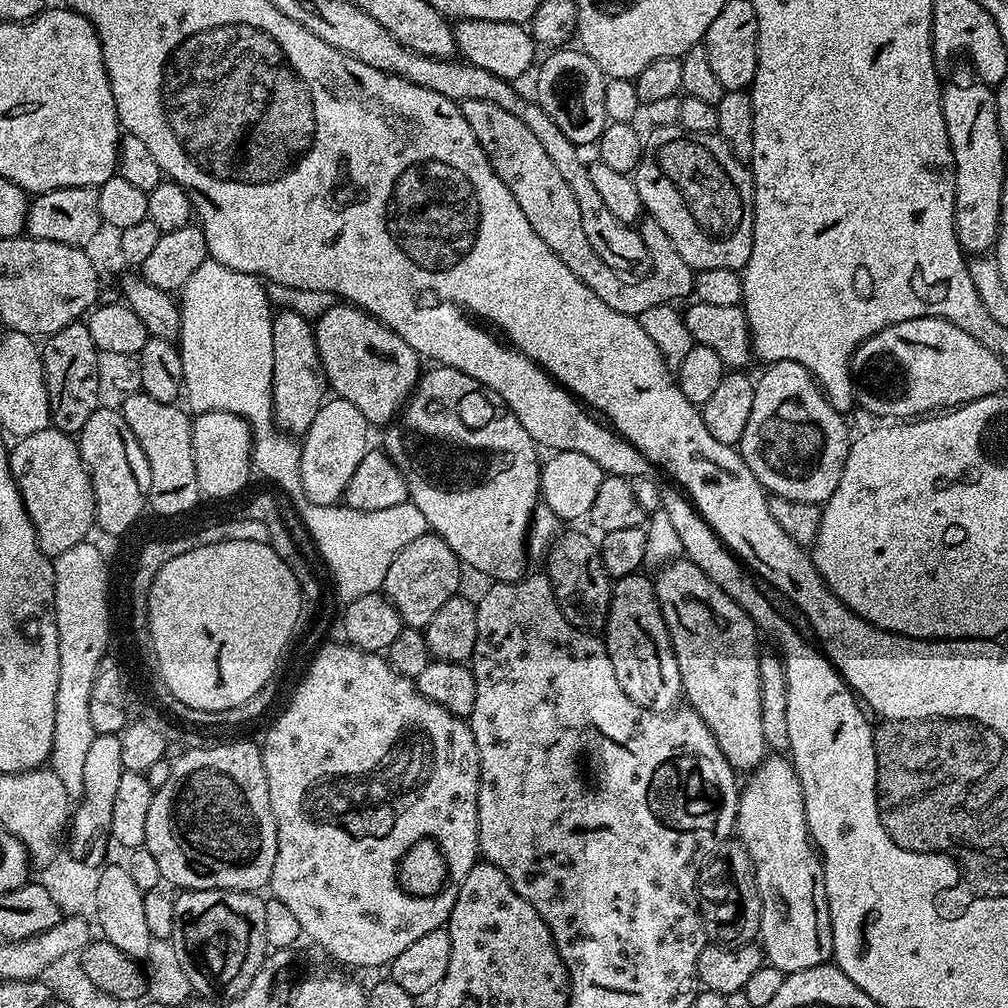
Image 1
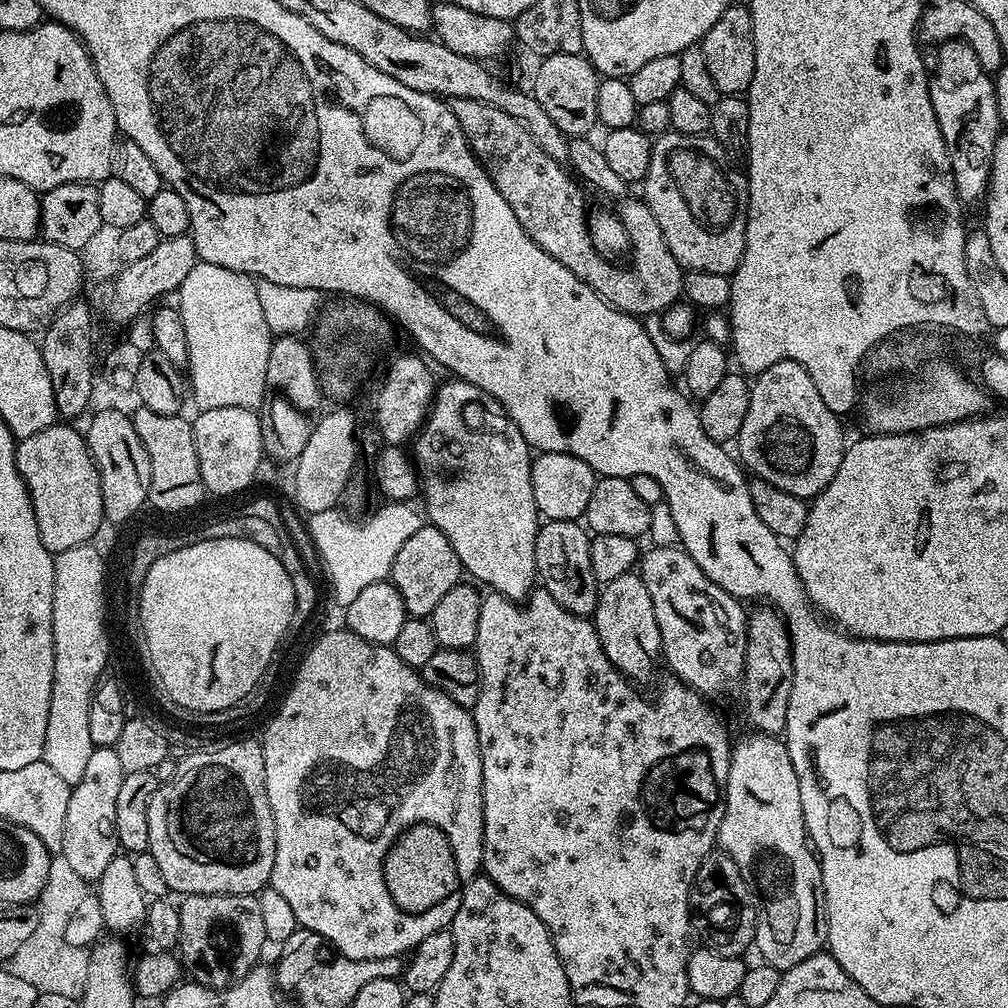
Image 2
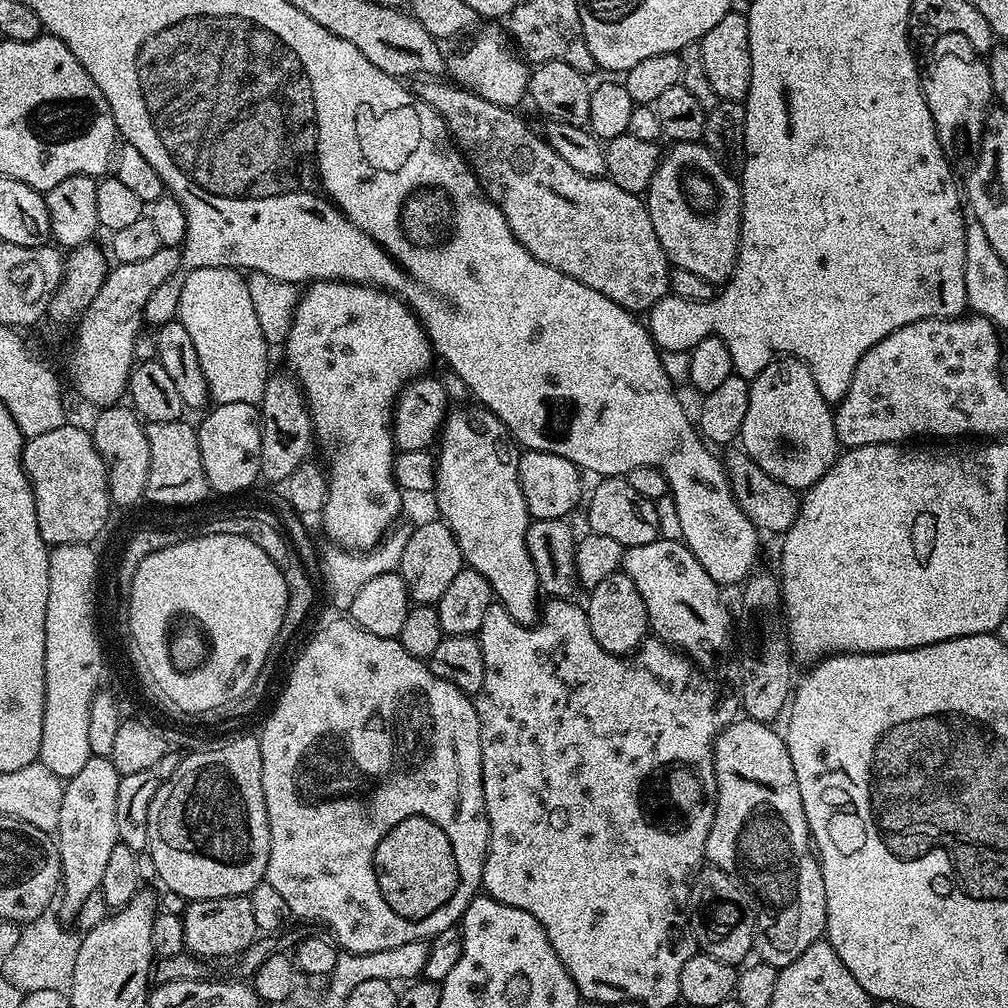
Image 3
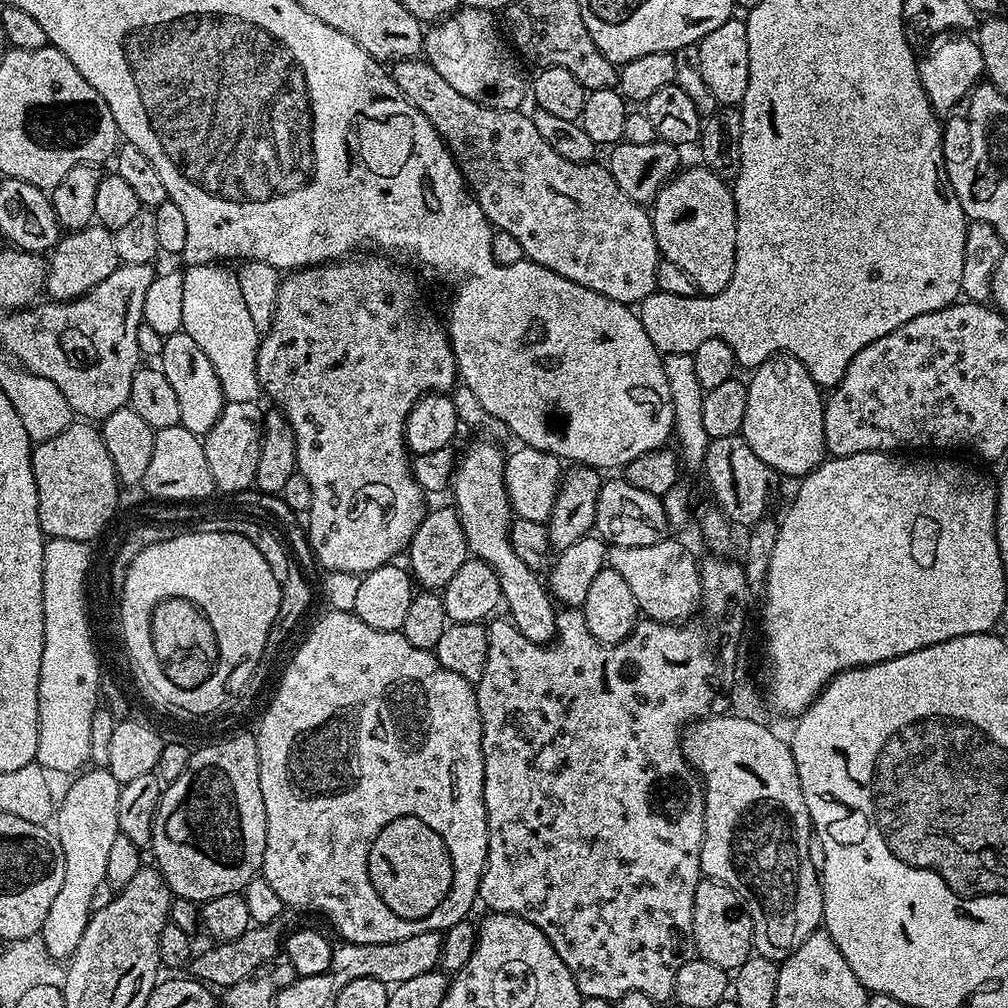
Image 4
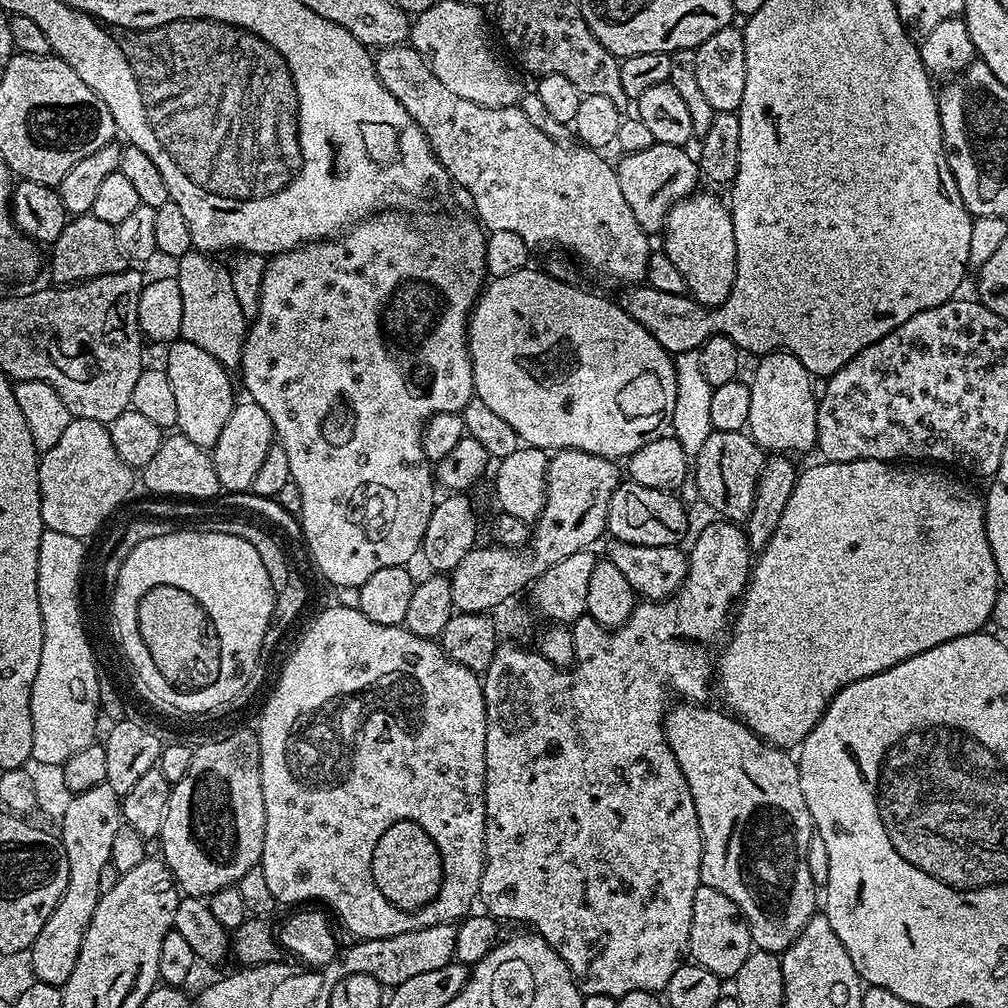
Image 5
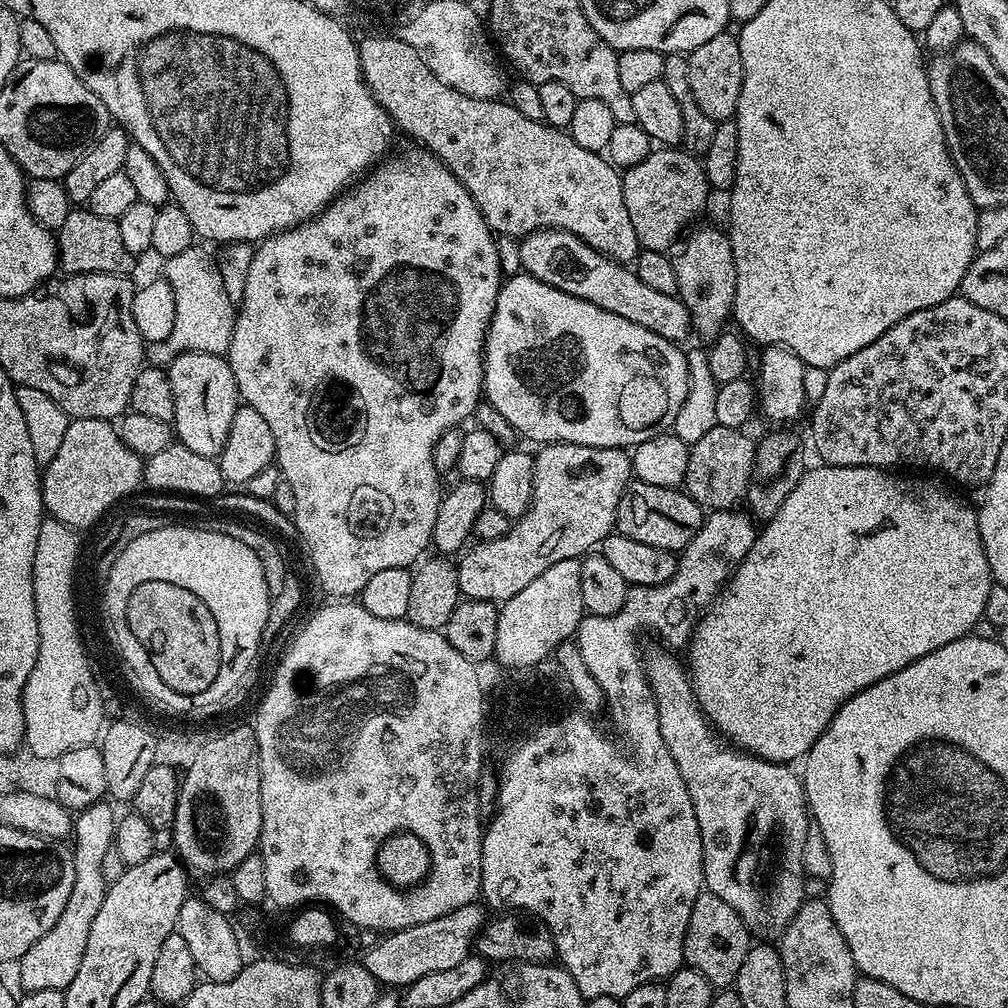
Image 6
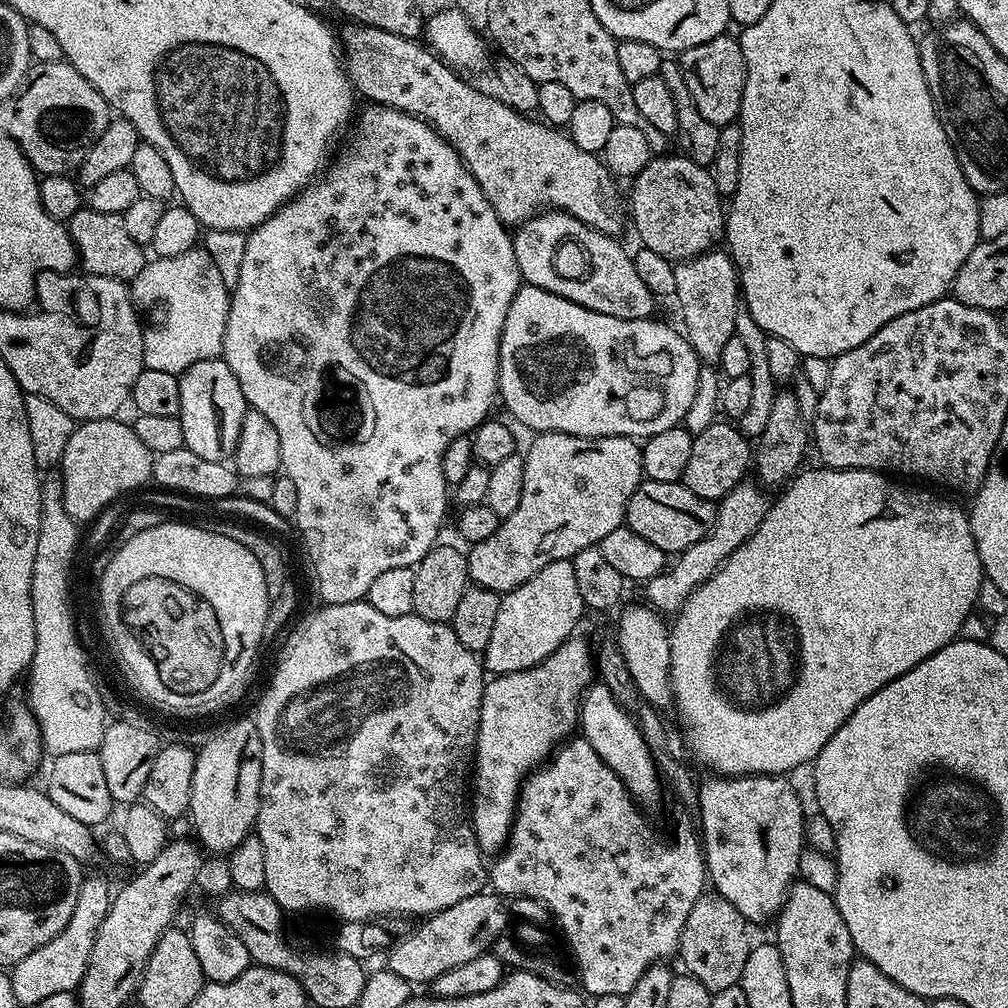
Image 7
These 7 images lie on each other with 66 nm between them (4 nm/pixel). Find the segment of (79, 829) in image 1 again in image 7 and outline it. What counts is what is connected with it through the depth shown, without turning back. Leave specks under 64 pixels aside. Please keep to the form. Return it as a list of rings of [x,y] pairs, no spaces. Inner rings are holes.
[[[85,875],[81,879],[70,922],[66,922],[64,929],[54,938],[50,938],[46,946],[38,946],[34,954],[26,954],[22,962],[12,965],[10,975],[17,1005],[31,1006],[42,998],[63,992],[75,993],[79,989],[84,981],[94,938],[98,934],[102,918],[106,918],[112,897],[113,893],[110,888],[108,892],[108,884],[102,877]]]

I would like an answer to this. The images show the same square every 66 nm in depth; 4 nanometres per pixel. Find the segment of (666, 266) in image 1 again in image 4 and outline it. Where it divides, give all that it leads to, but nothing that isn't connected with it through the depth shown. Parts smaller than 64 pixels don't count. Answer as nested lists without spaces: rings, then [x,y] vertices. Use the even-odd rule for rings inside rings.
[[[413,58],[411,60],[398,60],[391,65],[390,75],[392,80],[398,86],[398,90],[402,90],[402,94],[407,100],[416,107],[422,114],[426,114],[426,118],[430,118],[430,122],[434,126],[434,130],[438,130],[438,134],[444,140],[444,144],[452,152],[452,158],[460,168],[460,172],[464,176],[464,180],[468,183],[469,189],[475,196],[478,206],[482,206],[482,210],[486,214],[486,218],[491,222],[493,229],[505,232],[510,239],[516,240],[516,244],[521,248],[523,255],[532,263],[554,270],[554,274],[558,274],[562,278],[566,278],[570,282],[574,282],[578,286],[586,286],[590,290],[594,290],[598,294],[602,294],[611,300],[617,300],[620,304],[629,306],[639,306],[649,294],[657,291],[656,275],[658,274],[658,266],[661,262],[661,254],[658,250],[658,242],[654,238],[654,226],[649,209],[643,204],[634,202],[626,194],[622,194],[622,190],[618,186],[618,182],[614,182],[611,172],[603,163],[589,162],[586,164],[575,164],[574,162],[562,158],[562,154],[554,154],[554,150],[550,150],[550,146],[546,146],[546,138],[542,138],[542,134],[538,134],[538,130],[534,126],[531,115],[525,114],[523,111],[508,111],[506,109],[492,109],[490,106],[482,105],[478,101],[471,101],[463,94],[458,94],[457,90],[449,85],[441,77],[434,66],[428,63],[424,58]]]

